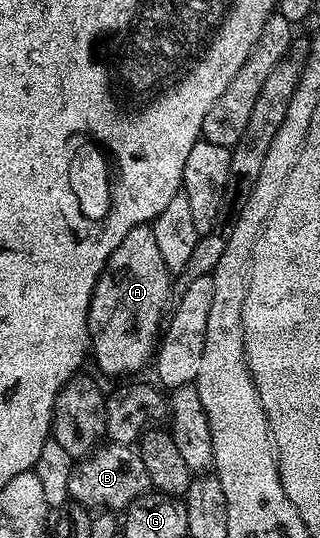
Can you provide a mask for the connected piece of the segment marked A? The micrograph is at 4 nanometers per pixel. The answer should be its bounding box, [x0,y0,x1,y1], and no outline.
[88,225,172,373]

